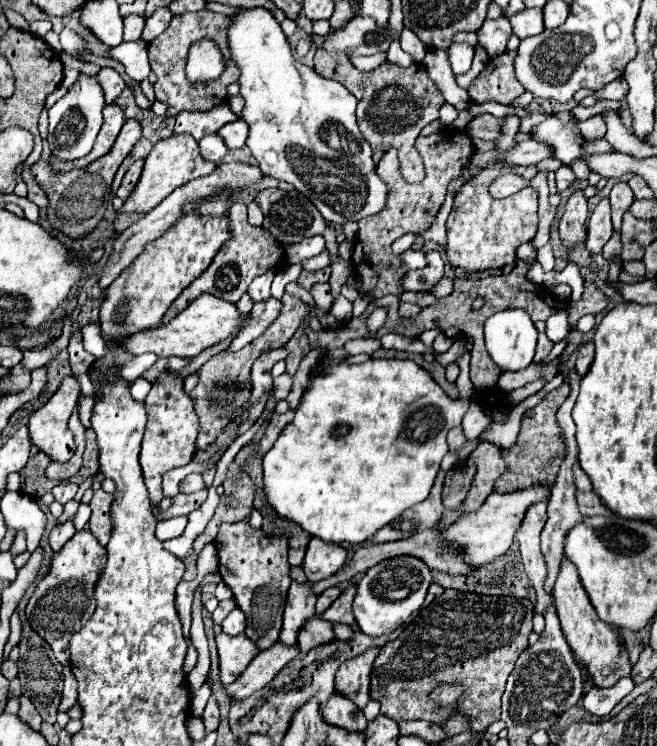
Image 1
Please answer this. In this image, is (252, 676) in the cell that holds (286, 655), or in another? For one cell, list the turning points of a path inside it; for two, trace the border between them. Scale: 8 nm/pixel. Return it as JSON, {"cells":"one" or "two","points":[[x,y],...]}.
{"cells":"one","points":[[268,669]]}

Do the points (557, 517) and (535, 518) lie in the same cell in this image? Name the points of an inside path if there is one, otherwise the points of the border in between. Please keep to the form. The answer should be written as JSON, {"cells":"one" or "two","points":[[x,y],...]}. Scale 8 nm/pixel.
{"cells":"two","points":[[548,501],[547,522],[541,533],[541,551],[547,566],[543,587],[545,593],[553,595]]}

